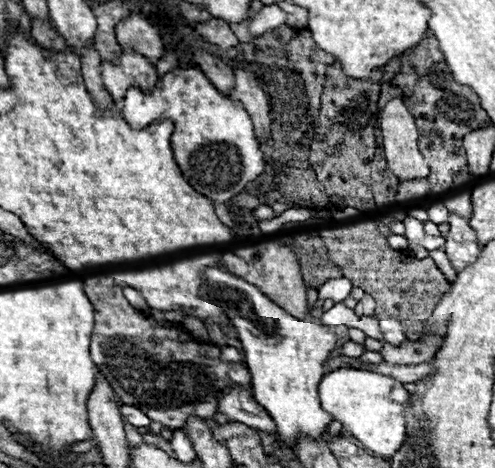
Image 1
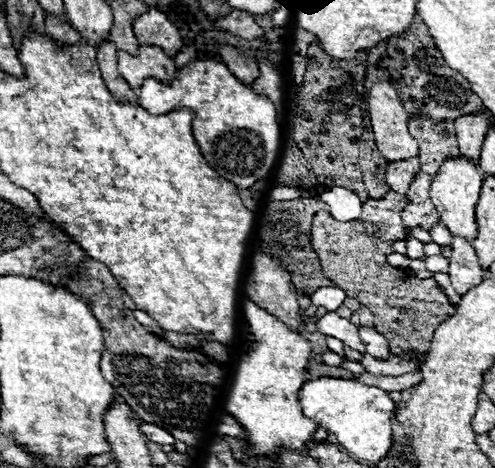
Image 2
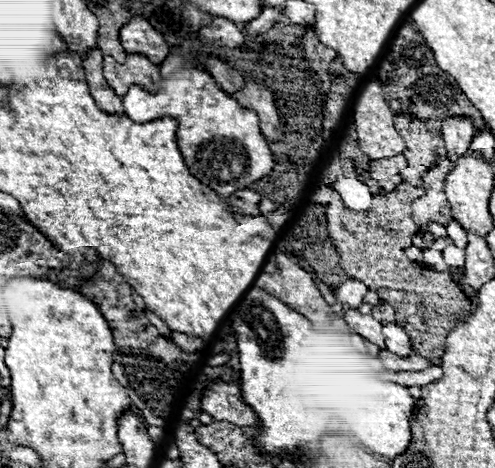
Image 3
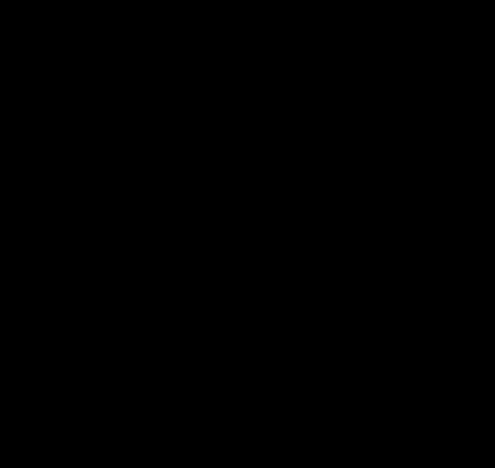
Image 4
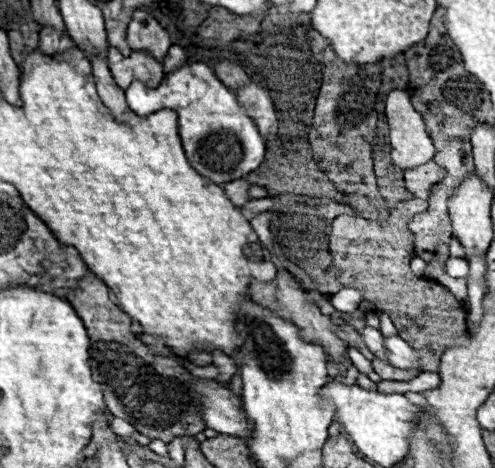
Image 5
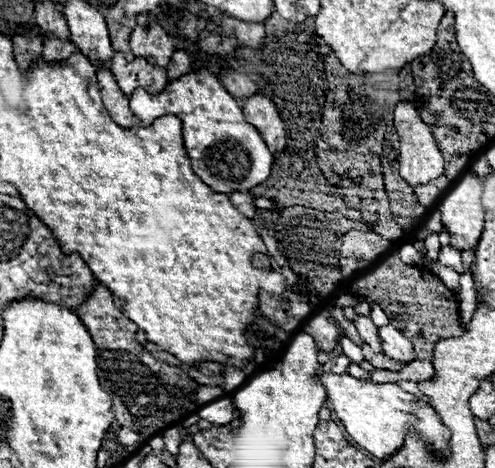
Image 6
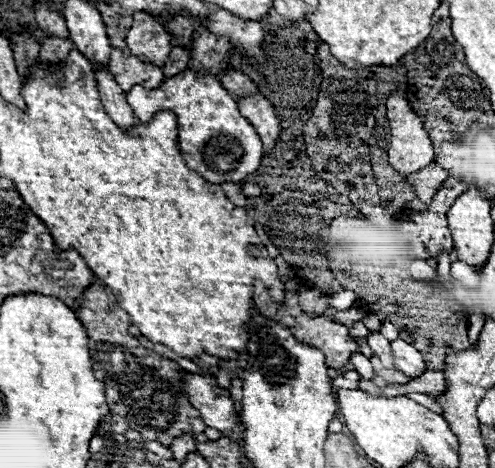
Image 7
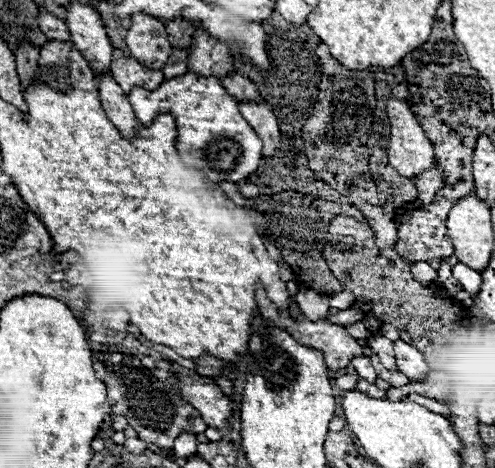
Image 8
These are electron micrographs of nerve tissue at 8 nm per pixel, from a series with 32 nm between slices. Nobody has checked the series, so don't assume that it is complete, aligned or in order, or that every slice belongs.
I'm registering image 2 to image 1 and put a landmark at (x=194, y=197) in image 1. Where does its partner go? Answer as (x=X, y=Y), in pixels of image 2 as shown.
(x=216, y=180)

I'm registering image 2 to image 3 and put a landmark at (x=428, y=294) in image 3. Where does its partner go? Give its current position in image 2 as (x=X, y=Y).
(x=411, y=301)

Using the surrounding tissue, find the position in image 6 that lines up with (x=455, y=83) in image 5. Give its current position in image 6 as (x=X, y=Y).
(x=463, y=94)

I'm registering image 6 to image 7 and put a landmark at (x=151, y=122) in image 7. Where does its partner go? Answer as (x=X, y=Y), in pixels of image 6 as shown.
(x=155, y=127)

